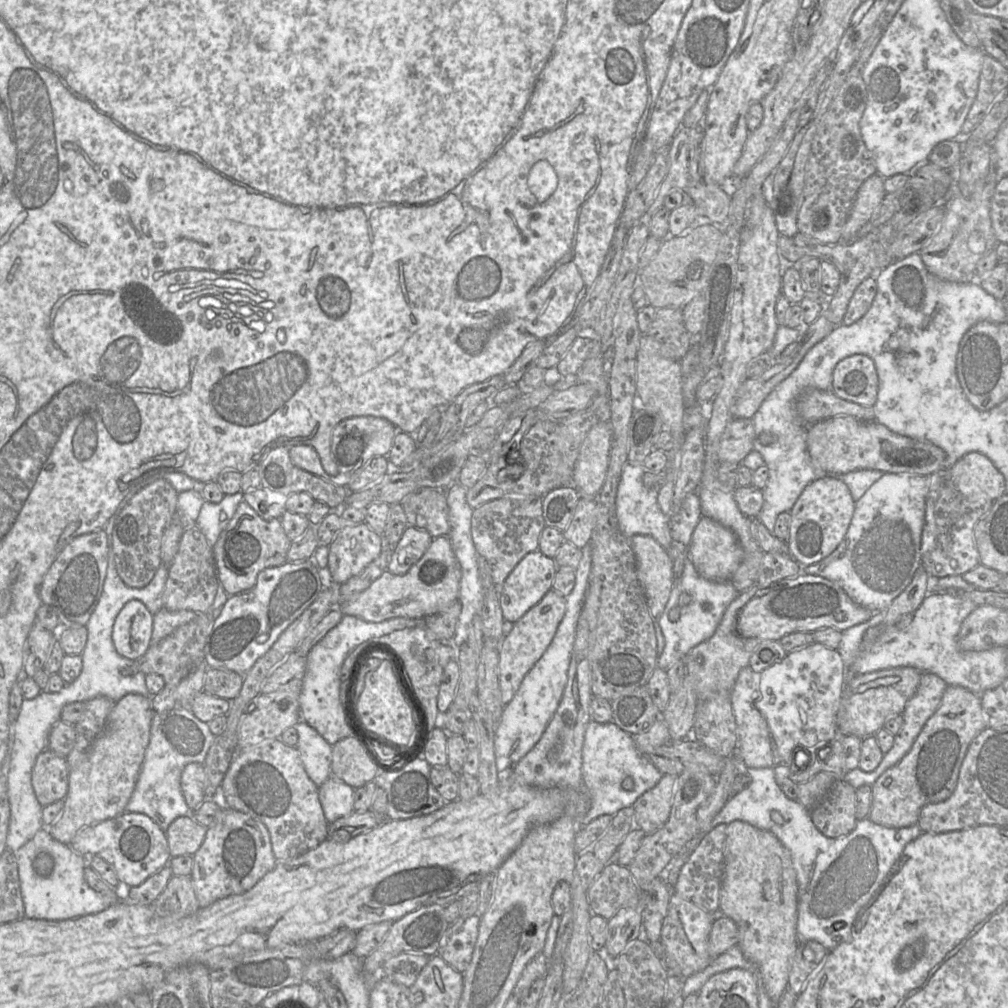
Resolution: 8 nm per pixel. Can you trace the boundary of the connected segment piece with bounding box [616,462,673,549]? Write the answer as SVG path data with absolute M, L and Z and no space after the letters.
M627 462L622 470L621 479L616 495L616 516L621 533L627 538L634 535L648 535L653 537L664 549L672 544L670 530L670 516L665 515L657 501L659 489L646 488L643 484L643 465L633 465Z

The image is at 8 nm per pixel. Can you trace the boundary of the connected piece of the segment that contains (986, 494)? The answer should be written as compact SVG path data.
M970 452L950 468L954 485L968 500L996 500L1005 494L1005 478L984 454Z

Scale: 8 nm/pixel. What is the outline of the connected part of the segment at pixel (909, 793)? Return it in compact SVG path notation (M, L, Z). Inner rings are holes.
M948 685L940 705L928 719L908 753L882 773L872 785L872 804L868 819L885 827L902 828L918 822L920 810L927 804L942 802L954 792L961 764L973 739L987 728L979 695L961 687Z

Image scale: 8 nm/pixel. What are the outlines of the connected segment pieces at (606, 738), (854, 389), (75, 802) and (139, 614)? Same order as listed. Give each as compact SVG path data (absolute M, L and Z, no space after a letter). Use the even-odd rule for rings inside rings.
M591 720L585 731L582 748L582 782L583 789L590 798L590 809L578 821L578 828L599 816L613 816L621 809L633 806L635 801L652 789L662 776L647 755L639 752L633 736L613 722L600 724ZM627 777L631 777L634 781L634 788L631 791L624 790L621 786Z
M855 354L841 360L833 370L832 391L862 406L874 406L878 395L878 374L874 361Z
M132 693L115 702L103 731L80 763L69 769L68 793L64 799L63 811L58 819L47 827L54 839L70 845L82 828L125 812L150 741L154 713L152 697Z
M140 600L128 601L114 622L112 640L119 655L137 660L151 645L154 615Z

